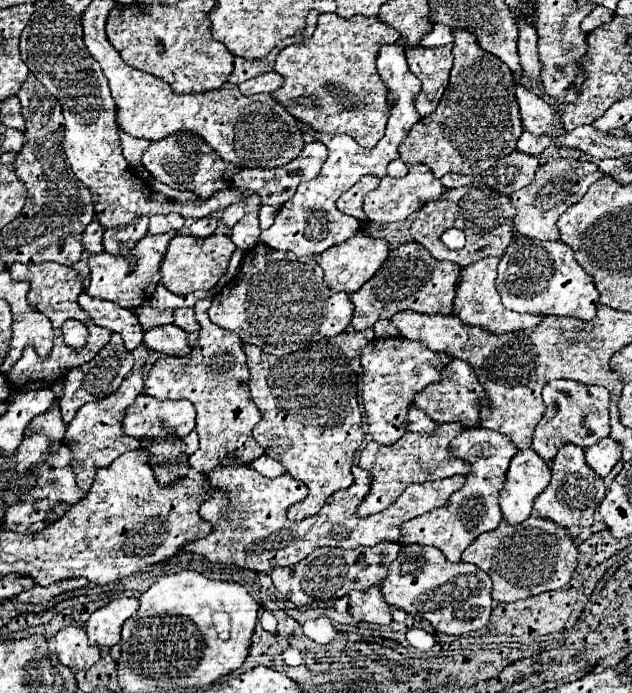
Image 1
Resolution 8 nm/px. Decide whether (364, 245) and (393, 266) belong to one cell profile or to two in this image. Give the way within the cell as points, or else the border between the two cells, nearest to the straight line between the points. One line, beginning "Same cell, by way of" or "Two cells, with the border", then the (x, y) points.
Two cells, with the border (358, 290), (373, 278), (377, 270), (383, 265), (383, 262), (387, 260), (389, 254), (391, 254), (392, 249)

